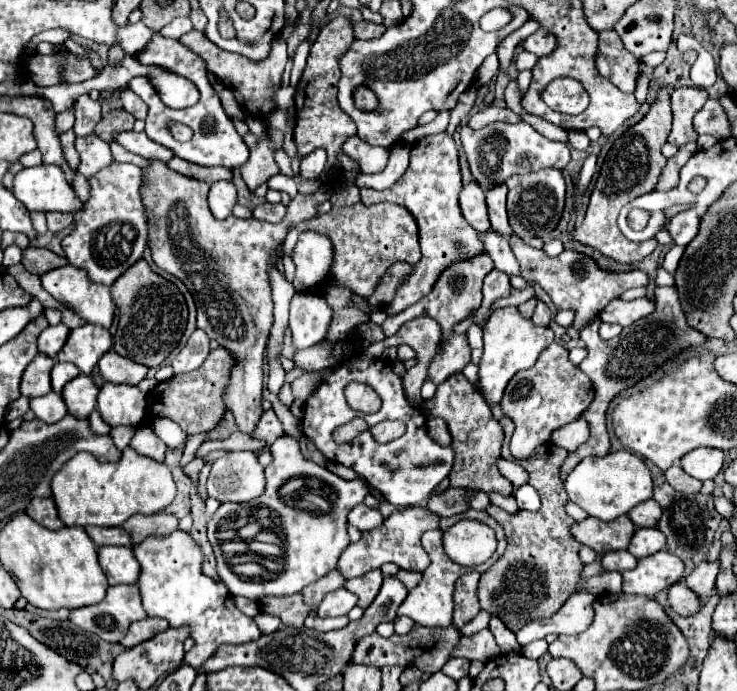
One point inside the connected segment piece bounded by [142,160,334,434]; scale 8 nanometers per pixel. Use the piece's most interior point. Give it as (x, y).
(223, 263)

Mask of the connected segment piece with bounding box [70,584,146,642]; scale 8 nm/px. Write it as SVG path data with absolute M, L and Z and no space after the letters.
M110 586L102 602L70 610L70 622L80 630L100 636L106 642L118 642L130 622L146 618L138 586Z

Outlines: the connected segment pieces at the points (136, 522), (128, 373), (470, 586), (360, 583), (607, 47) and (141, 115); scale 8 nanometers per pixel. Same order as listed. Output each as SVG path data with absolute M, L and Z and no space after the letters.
M152 514L152 516L132 516L124 522L126 532L132 536L132 544L140 544L146 536L168 536L178 530L178 520L168 514Z
M114 350L106 352L102 360L98 362L100 374L104 380L114 384L132 384L136 386L142 378L146 378L148 368L142 364L134 364L132 360L126 360L124 356L118 356Z
M470 572L470 574L464 574L456 582L456 590L454 590L454 622L452 622L456 628L462 628L464 624L468 624L480 612L480 604L478 604L478 596L476 596L478 578L480 578L478 572Z
M372 570L368 572L366 576L360 576L360 578L352 578L344 584L346 590L354 592L360 600L358 600L358 606L360 608L368 608L374 600L374 596L380 592L380 586L382 586L382 572L380 570Z
M614 30L600 32L596 70L612 80L622 92L634 92L636 76L640 72L640 62L624 48L622 40Z
M124 88L120 90L120 100L122 100L122 106L134 114L138 120L144 120L146 114L148 114L148 106L144 104L144 100L140 96L136 96L130 88Z

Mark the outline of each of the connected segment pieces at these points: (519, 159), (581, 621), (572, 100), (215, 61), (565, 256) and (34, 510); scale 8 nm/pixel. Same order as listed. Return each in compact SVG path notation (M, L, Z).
M492 122L480 130L462 128L462 146L470 162L472 178L484 188L492 188L500 182L504 182L512 174L526 174L536 172L542 168L558 168L562 170L570 162L570 148L564 142L552 142L538 134L530 124L526 122Z
M574 592L552 618L534 620L534 622L528 622L524 628L520 628L516 632L518 644L526 646L548 634L584 632L590 626L590 620L594 618L594 610L592 610L594 600L596 596L592 592Z
M556 78L542 92L542 100L556 112L582 114L588 106L588 94L580 82L572 78Z
M192 30L188 34L184 34L180 38L182 44L186 44L188 48L192 48L194 52L198 52L206 64L208 64L208 70L214 72L226 88L232 90L232 94L236 96L236 102L240 104L240 108L244 110L246 116L254 116L254 118L260 118L260 120L266 120L268 114L272 114L276 110L276 104L274 104L274 94L276 90L282 86L282 72L288 59L287 45L277 36L272 40L270 44L270 54L268 58L260 60L260 62L254 62L242 54L230 54L226 50L220 50L214 42L210 42L202 32L198 30Z
M518 236L510 240L512 252L516 254L516 260L520 262L520 276L526 280L538 282L544 292L552 298L554 306L558 310L574 310L574 322L572 326L576 330L582 330L590 320L594 320L606 304L618 296L622 296L626 290L636 288L636 286L646 286L648 284L648 274L644 270L628 270L628 272L610 272L600 268L594 258L580 254L576 250L564 250L560 256L550 258L546 256L544 250L536 250L528 244L524 244Z
M34 498L28 504L26 514L30 514L38 524L42 524L44 528L50 528L50 530L56 530L56 528L62 528L64 526L60 522L60 518L58 518L56 504L54 504L52 498Z

